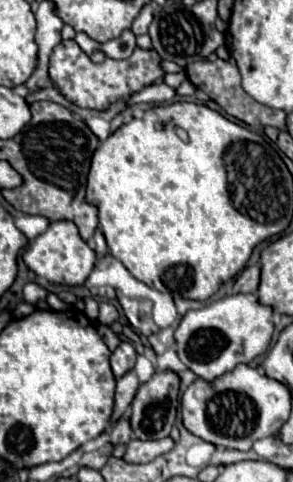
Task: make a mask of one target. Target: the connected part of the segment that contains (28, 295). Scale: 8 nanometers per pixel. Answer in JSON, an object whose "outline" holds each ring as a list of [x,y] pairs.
{"outline":[[[27,283],[23,288],[23,300],[33,306],[37,301],[46,299],[48,291],[37,283]]]}

